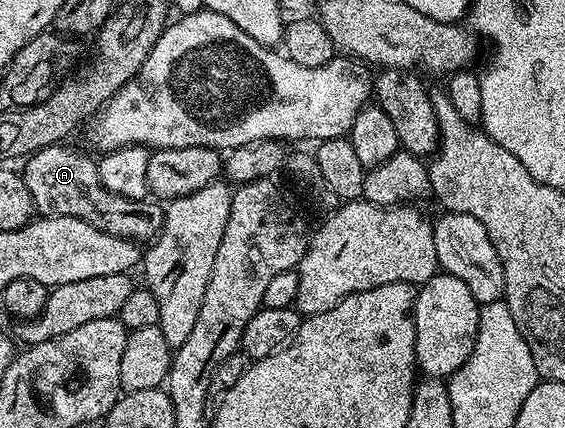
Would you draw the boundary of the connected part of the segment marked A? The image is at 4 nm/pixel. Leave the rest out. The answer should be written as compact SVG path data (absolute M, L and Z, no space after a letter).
M56 145L35 151L26 157L25 165L21 167L36 212L43 217L77 217L113 237L134 239L140 245L154 240L163 228L164 204L150 198L134 199L109 193L109 189L101 185L98 162L94 158L91 160L85 152L67 146Z

